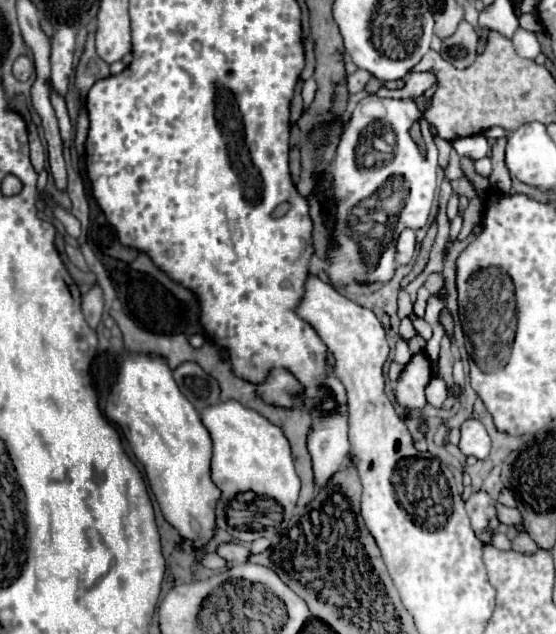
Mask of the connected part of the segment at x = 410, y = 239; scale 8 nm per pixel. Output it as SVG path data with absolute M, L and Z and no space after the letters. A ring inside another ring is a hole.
M405 229L397 239L397 257L395 257L395 261L399 265L407 265L413 259L413 253L415 253L415 231Z

